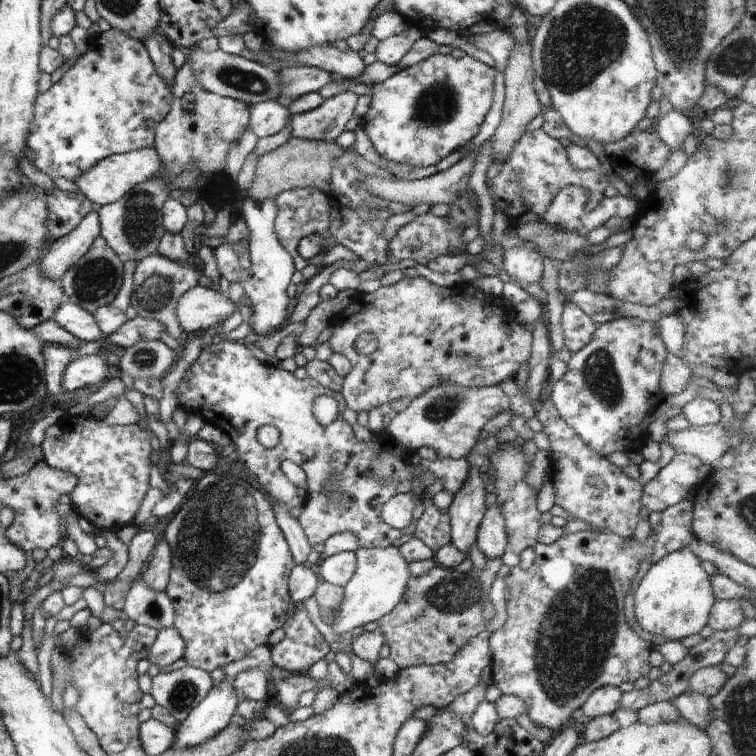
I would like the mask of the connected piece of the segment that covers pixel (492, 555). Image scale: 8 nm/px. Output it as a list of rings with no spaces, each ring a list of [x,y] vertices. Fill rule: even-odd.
[[[494,504],[486,509],[477,532],[476,546],[488,559],[497,559],[508,546],[508,533],[499,506]]]

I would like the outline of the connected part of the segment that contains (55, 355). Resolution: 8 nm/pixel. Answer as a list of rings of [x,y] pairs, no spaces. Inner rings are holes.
[[[43,344],[45,358],[45,383],[50,396],[58,396],[63,390],[63,378],[66,367],[81,354],[78,347],[72,348],[57,344]]]

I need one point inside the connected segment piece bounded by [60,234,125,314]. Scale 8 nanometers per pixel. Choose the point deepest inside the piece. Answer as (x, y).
(94, 280)

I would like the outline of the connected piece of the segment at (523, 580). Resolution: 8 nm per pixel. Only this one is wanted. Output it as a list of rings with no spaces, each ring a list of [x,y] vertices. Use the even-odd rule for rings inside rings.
[[[682,500],[675,505],[665,508],[662,511],[662,519],[660,520],[659,526],[656,530],[650,532],[647,538],[642,539],[642,541],[645,541],[643,544],[640,544],[640,542],[638,542],[640,539],[636,537],[624,539],[614,533],[600,534],[590,531],[578,531],[570,534],[564,533],[561,537],[557,538],[555,542],[549,545],[537,542],[533,546],[536,557],[532,567],[524,571],[516,566],[516,568],[514,568],[514,576],[512,576],[512,570],[510,570],[509,575],[504,578],[509,590],[506,596],[508,619],[504,625],[496,630],[496,632],[493,632],[489,638],[492,683],[502,691],[503,695],[520,697],[523,702],[526,703],[525,712],[536,726],[546,726],[546,728],[552,730],[552,734],[554,735],[571,722],[573,716],[579,713],[581,706],[586,702],[590,694],[602,688],[604,684],[619,687],[621,684],[624,684],[624,682],[636,682],[636,680],[642,678],[642,676],[648,677],[648,673],[651,669],[648,656],[651,650],[647,647],[648,642],[642,639],[638,633],[632,631],[630,625],[627,623],[623,610],[624,598],[626,598],[626,595],[628,595],[628,592],[632,589],[634,576],[636,576],[639,564],[644,558],[650,560],[650,562],[654,564],[667,554],[686,548],[695,539],[695,534],[692,532],[693,503],[693,501]]]

